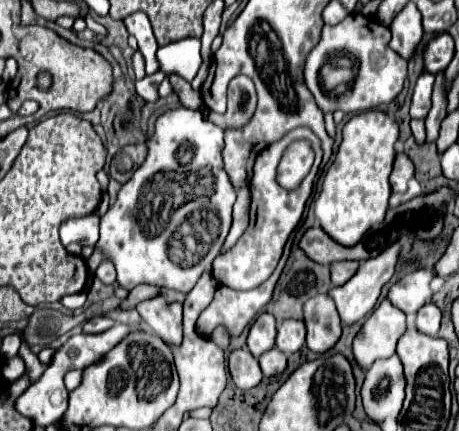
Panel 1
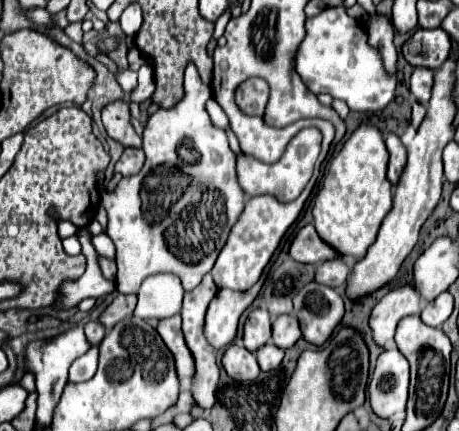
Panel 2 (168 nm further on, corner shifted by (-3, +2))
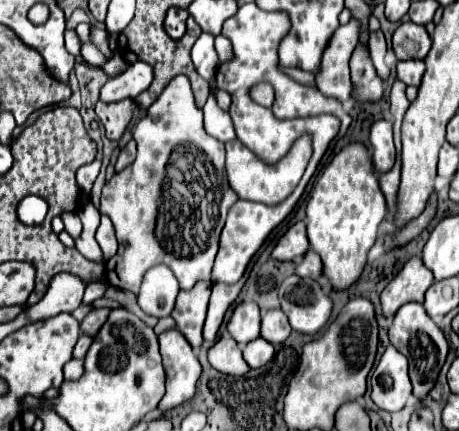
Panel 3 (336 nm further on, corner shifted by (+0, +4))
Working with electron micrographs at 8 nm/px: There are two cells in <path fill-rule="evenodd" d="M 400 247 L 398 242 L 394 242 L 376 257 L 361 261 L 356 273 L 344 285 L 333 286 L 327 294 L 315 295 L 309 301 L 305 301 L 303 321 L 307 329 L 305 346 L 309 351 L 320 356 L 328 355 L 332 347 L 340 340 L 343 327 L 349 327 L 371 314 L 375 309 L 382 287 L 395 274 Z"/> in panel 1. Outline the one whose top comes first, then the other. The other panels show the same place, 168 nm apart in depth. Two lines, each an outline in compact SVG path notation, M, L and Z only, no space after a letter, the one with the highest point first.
M394 242L389 247L386 247L384 251L381 251L376 257L367 259L360 262L360 267L356 270L356 273L351 279L346 281L344 285L329 289L327 295L332 298L338 310L341 325L343 327L349 327L357 321L364 320L375 309L376 301L379 298L380 291L385 284L388 283L395 274L395 265L400 254L400 248L398 242Z
M327 294L315 295L304 304L304 324L309 351L328 355L342 333L341 319L332 298Z

